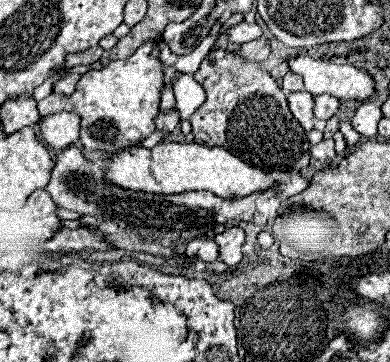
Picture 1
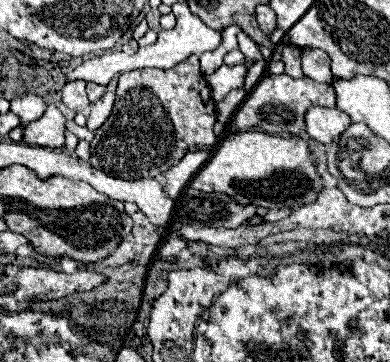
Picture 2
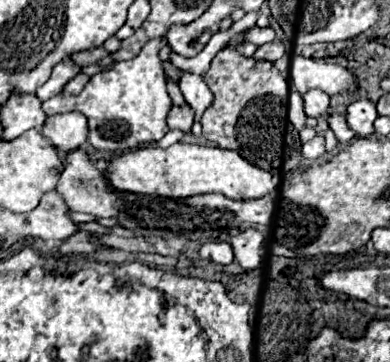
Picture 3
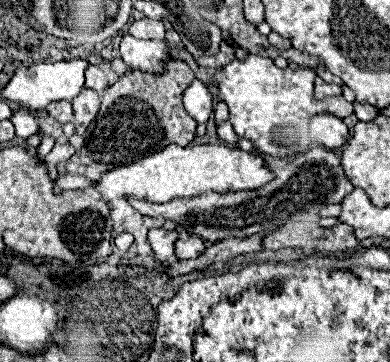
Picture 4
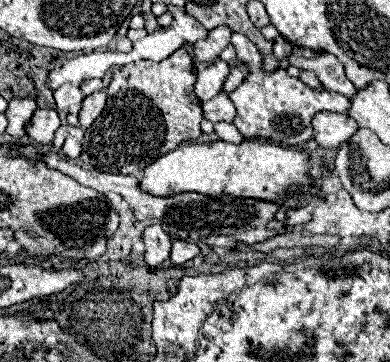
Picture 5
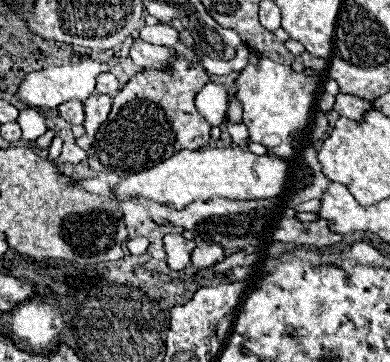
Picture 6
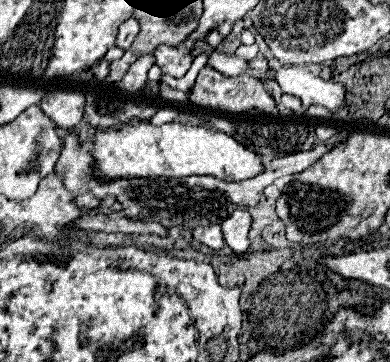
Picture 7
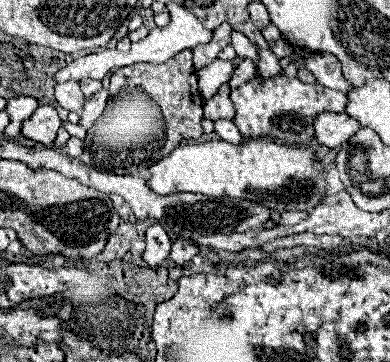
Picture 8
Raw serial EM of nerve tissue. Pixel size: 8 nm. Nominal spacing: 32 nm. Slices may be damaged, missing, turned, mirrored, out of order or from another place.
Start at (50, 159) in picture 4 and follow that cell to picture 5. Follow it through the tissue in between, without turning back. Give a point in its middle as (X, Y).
(72, 148)

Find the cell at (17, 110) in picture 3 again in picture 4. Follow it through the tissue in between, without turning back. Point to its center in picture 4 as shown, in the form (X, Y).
(364, 113)

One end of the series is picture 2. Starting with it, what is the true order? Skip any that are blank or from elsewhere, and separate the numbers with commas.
2, 8, 5, 7, 3, 1, 6, 4

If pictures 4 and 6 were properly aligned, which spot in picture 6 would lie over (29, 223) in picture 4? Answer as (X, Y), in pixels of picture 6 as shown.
(33, 224)

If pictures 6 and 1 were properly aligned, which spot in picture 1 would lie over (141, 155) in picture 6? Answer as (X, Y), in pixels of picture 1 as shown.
(259, 151)

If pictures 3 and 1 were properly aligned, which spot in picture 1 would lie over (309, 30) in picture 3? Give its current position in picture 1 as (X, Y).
(322, 32)

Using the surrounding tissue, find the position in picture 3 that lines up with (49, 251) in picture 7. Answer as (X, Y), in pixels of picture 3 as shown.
(53, 265)

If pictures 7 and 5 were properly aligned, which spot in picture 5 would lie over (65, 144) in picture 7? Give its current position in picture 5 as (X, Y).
(329, 162)

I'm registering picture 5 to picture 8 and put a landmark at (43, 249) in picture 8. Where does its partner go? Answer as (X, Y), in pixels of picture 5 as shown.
(43, 249)

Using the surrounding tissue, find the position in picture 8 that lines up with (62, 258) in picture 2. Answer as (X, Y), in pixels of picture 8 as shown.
(54, 254)

